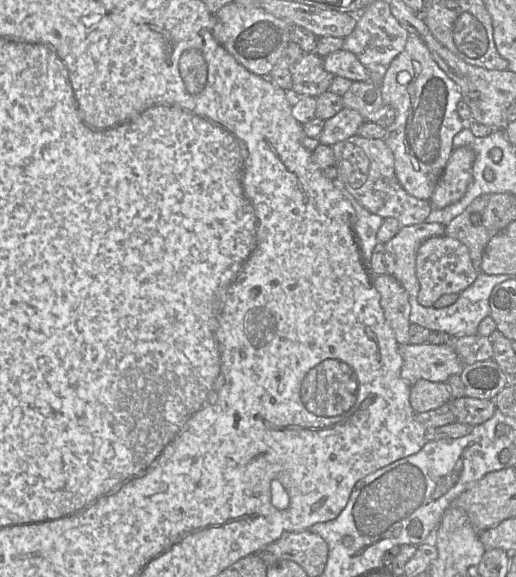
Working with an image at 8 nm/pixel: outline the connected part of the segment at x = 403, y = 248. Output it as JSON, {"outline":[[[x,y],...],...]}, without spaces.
{"outline":[[[420,223],[402,226],[398,233],[384,244],[387,273],[408,292],[417,297],[420,289],[416,274],[416,256],[421,244],[429,238],[445,235],[446,226],[440,223]]]}

